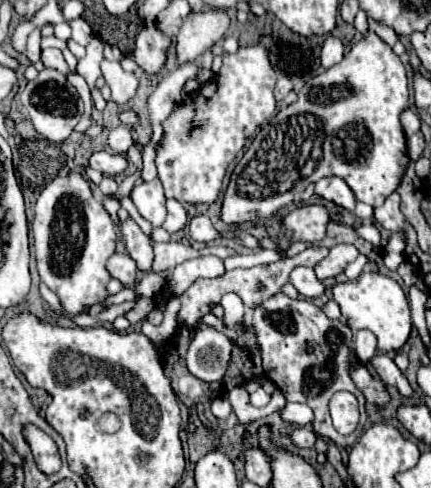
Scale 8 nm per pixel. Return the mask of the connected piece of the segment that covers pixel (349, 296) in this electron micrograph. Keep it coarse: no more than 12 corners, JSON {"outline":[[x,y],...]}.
{"outline":[[380,273],[340,283],[342,319],[398,353],[412,319],[402,287]]}

